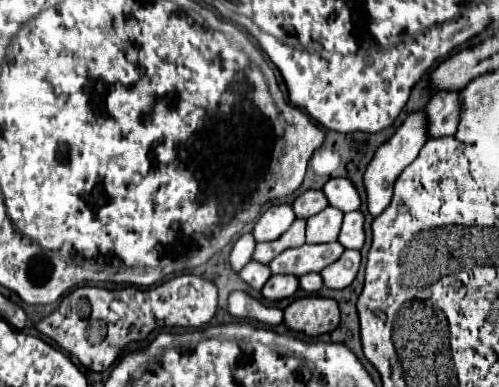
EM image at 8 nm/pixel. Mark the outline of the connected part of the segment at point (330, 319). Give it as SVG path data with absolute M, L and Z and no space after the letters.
M302 297L284 309L284 323L290 331L308 337L330 333L340 323L338 303L326 297Z

